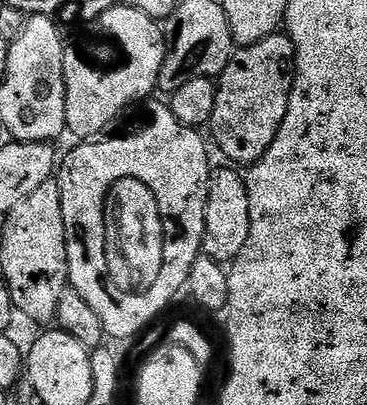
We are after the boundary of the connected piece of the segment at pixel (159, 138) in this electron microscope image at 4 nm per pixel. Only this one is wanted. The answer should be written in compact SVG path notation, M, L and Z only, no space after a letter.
M162 107L158 118L147 129L131 137L107 136L78 143L63 161L61 158L62 214L70 272L68 285L80 295L80 299L84 299L84 303L88 303L88 307L96 311L111 338L136 336L146 324L155 320L154 305L169 306L171 302L166 297L158 297L158 301L154 301L154 297L134 297L134 301L130 301L130 313L126 313L126 317L122 317L122 325L118 325L122 293L102 293L102 193L106 193L106 185L110 185L114 177L142 177L142 181L150 181L150 189L158 193L162 209L186 225L186 241L178 241L178 245L170 245L170 249L166 249L166 281L170 281L170 294L177 298L187 288L192 263L196 263L202 253L212 172L208 141L202 135L199 130L189 129L180 123L168 107Z

